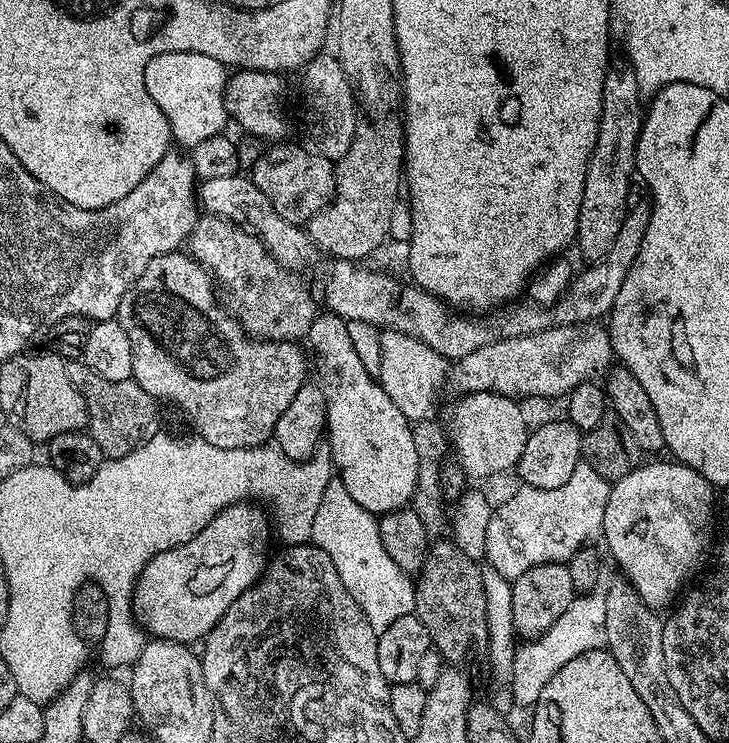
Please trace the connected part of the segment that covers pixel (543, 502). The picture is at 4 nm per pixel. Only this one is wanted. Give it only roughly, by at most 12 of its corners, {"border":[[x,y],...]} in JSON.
{"border":[[580,463],[492,509],[486,560],[507,580],[563,564],[604,530],[610,481]]}

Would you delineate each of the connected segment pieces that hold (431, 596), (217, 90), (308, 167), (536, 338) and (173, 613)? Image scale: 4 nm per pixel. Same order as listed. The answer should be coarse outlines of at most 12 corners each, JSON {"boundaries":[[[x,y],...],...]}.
{"boundaries":[[[451,539],[415,577],[415,615],[452,662],[483,645],[481,565]],[[197,52],[158,54],[146,90],[177,145],[225,131],[226,69]],[[276,142],[251,180],[286,222],[307,225],[336,194],[333,161]],[[603,323],[511,336],[449,367],[446,388],[560,396],[613,367]],[[223,508],[132,591],[149,637],[189,646],[259,580],[270,520]]]}

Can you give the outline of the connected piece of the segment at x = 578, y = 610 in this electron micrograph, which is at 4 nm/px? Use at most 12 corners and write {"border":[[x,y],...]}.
{"border":[[601,565],[546,634],[519,645],[518,683],[542,692],[578,654],[607,647],[606,593]]}

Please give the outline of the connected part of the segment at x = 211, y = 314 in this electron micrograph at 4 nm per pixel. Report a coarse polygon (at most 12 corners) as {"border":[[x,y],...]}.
{"border":[[183,251],[114,319],[132,379],[210,446],[259,448],[309,379]]}

